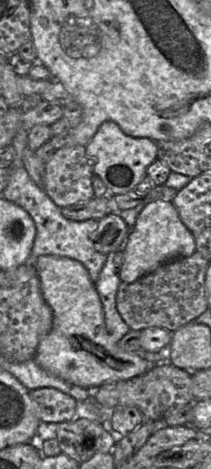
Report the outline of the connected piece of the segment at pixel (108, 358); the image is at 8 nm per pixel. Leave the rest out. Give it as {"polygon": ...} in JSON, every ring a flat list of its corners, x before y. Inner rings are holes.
{"polygon":[[41,255,35,259,35,266,43,298,53,314,52,328,39,342,34,357,40,367,70,384,87,389,130,380,152,368,141,353,120,349,110,337,99,294,81,262,63,256]]}

